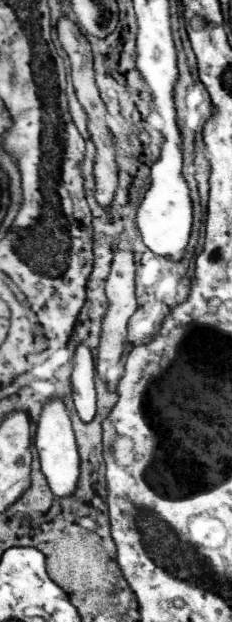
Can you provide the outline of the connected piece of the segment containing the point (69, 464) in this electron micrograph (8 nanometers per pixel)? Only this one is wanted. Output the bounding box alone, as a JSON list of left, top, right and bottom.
[35,397,79,497]

